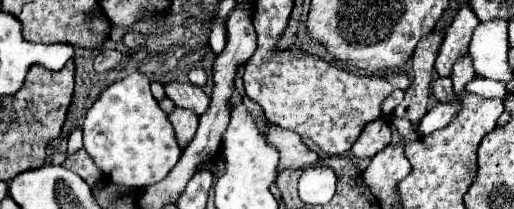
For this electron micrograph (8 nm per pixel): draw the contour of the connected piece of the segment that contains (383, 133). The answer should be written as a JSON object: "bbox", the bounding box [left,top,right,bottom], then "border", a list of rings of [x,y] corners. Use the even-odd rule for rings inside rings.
{"bbox":[352,118,390,158],"border":[[[376,118],[362,130],[360,138],[352,146],[352,152],[356,158],[372,158],[388,144],[390,144],[390,124],[384,118]]]}

